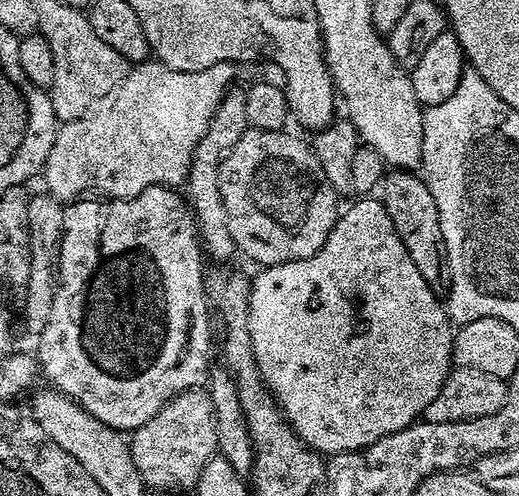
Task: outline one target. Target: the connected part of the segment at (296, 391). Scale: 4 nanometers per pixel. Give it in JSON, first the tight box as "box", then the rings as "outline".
{"box":[247,197,453,457],"outline":[[[363,197],[336,218],[333,229],[313,257],[301,261],[278,263],[272,267],[263,267],[256,279],[250,280],[251,295],[247,298],[247,329],[251,338],[251,356],[255,358],[255,367],[259,378],[277,404],[284,420],[289,424],[294,436],[303,446],[310,448],[323,457],[340,455],[346,451],[361,451],[373,445],[381,437],[389,437],[401,429],[410,427],[426,412],[429,401],[437,397],[441,385],[453,370],[451,344],[453,342],[453,324],[447,317],[444,304],[434,295],[432,284],[427,283],[417,273],[417,265],[405,253],[405,245],[393,229],[393,221],[385,213],[382,203],[375,197]]]}

